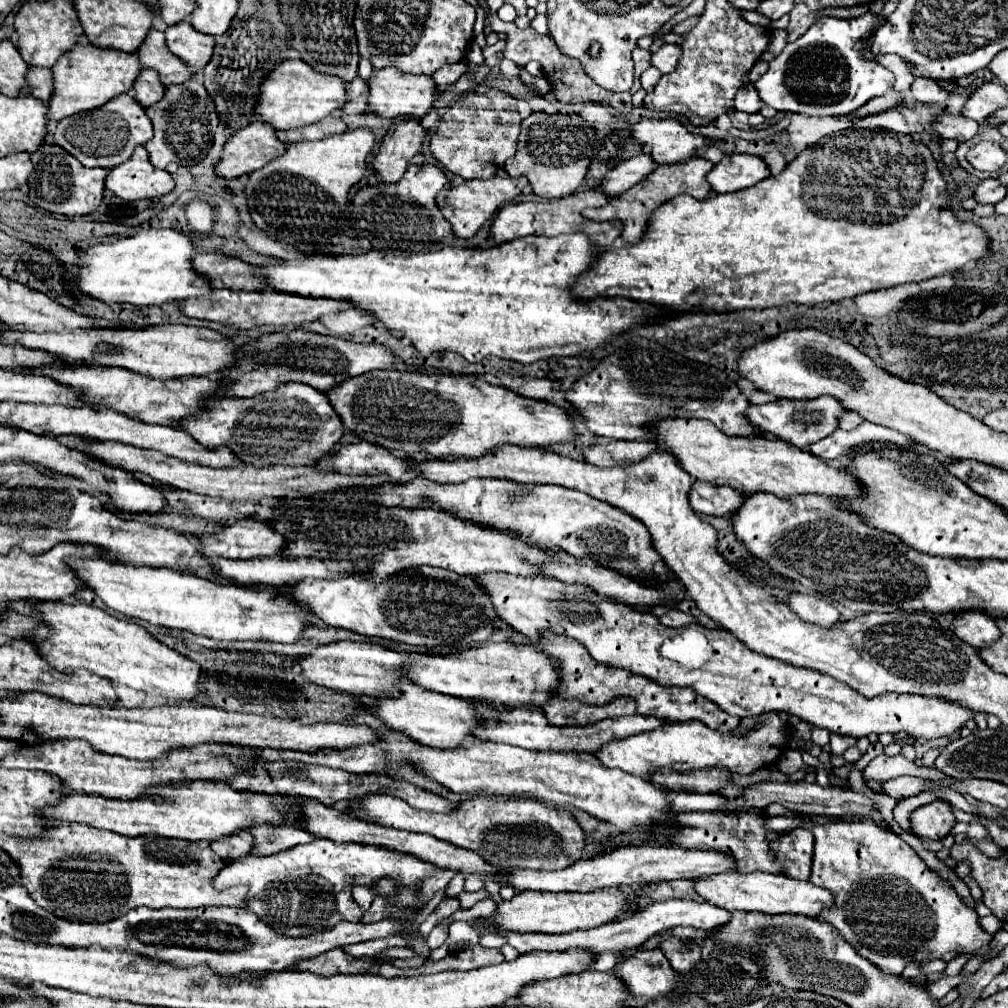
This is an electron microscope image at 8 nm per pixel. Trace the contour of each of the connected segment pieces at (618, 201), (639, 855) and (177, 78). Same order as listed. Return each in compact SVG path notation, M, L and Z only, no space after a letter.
M690 158L684 162L676 162L676 164L668 164L668 166L658 166L656 170L652 170L642 182L638 182L636 186L632 186L628 192L612 198L606 206L602 208L588 208L582 212L584 218L588 220L596 220L596 222L604 222L604 220L620 220L624 224L622 230L622 238L628 240L630 244L636 244L642 238L642 232L646 230L648 218L650 214L664 202L672 200L678 194L690 194L698 200L706 198L710 194L710 186L706 182L706 174L714 168L712 162L704 160L704 158Z
M638 844L638 846L622 846L614 852L598 854L592 858L582 858L570 868L556 870L556 872L536 872L536 870L514 870L510 880L502 884L510 884L516 890L542 890L542 892L592 892L598 888L616 888L616 886L630 886L630 884L644 884L644 882L662 882L662 880L676 880L676 878L698 878L704 874L718 874L734 870L736 862L722 854L710 850L684 850L672 846L658 846L658 844Z
M150 30L146 40L136 50L136 56L144 68L152 68L160 74L160 82L164 86L182 84L184 80L194 78L194 74L190 74L186 64L176 60L176 56L172 56L172 52L166 48L164 32Z

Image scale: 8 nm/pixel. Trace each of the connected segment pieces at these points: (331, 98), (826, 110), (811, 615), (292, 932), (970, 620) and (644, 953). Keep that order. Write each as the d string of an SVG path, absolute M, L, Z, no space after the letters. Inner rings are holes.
M280 60L260 84L254 112L274 130L300 128L314 120L322 120L324 116L340 114L340 106L346 96L344 86L346 84L342 84L338 76L322 76L302 60Z
M870 12L852 20L820 18L796 42L786 44L780 56L768 64L766 74L752 84L760 100L782 112L844 116L852 114L868 100L886 94L886 90L894 86L894 74L876 62L860 58L860 48L866 44L866 38L860 36L872 36L870 24L874 24Z
M790 594L788 606L802 620L818 624L822 628L832 628L836 622L840 622L840 612L832 604L818 600L810 594Z
M312 840L310 844L302 844L298 848L292 848L290 852L278 852L278 856L244 856L232 864L226 864L226 868L218 874L218 888L228 888L232 884L246 884L250 900L250 912L262 916L266 924L272 928L278 928L278 932L286 932L288 936L306 936L306 932L322 932L322 928L330 928L330 924L336 924L340 920L348 922L360 922L362 910L354 902L350 890L352 884L372 886L376 880L384 876L400 878L402 884L420 884L424 882L428 872L434 872L434 864L426 864L422 860L414 860L414 856L398 856L398 852L390 852L388 848L372 848L362 844L336 844L332 840Z
M978 610L958 612L952 626L954 626L956 636L962 638L966 644L970 644L976 650L990 646L1000 636L996 622L990 620L990 616L986 616L984 612L978 612Z
M658 948L656 950L636 950L634 954L630 954L628 958L622 958L618 962L614 966L614 972L634 996L642 996L646 1000L658 1000L660 996L670 996L674 982L676 982L670 962Z

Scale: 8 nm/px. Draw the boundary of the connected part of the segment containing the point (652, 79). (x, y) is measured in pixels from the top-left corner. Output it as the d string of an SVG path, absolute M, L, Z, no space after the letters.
M648 68L648 70L644 70L642 76L640 76L640 84L642 84L642 88L644 88L644 90L652 90L654 84L660 80L660 76L662 76L662 74L660 74L656 68Z

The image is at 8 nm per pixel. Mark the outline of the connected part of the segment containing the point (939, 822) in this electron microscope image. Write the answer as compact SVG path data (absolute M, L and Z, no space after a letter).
M932 802L920 806L910 816L910 830L920 840L942 840L954 826L954 814L948 802Z

